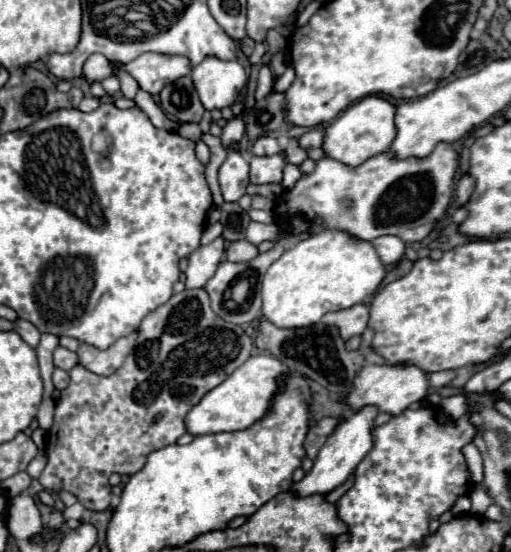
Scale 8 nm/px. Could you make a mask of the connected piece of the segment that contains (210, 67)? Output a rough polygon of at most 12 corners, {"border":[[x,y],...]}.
{"border":[[205,57],[191,75],[209,111],[233,105],[247,83],[237,61]]}

